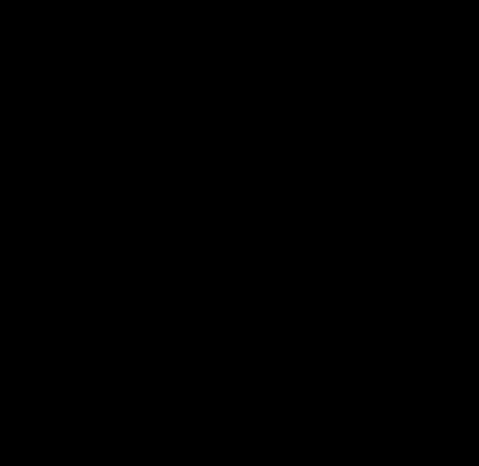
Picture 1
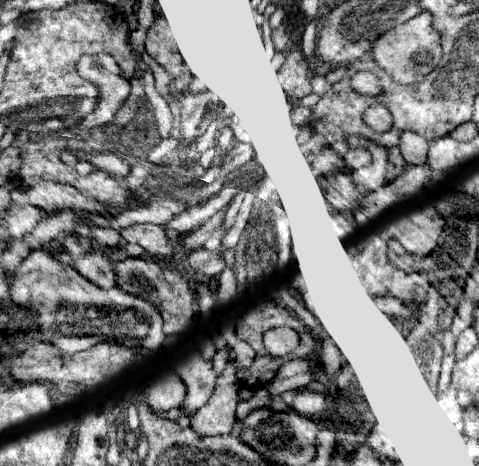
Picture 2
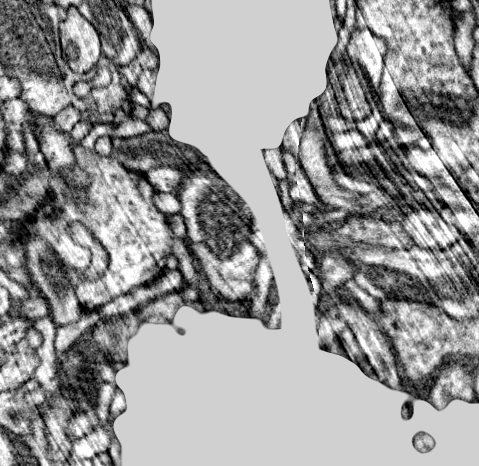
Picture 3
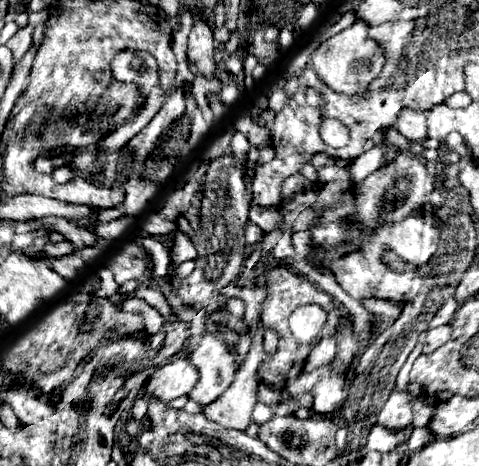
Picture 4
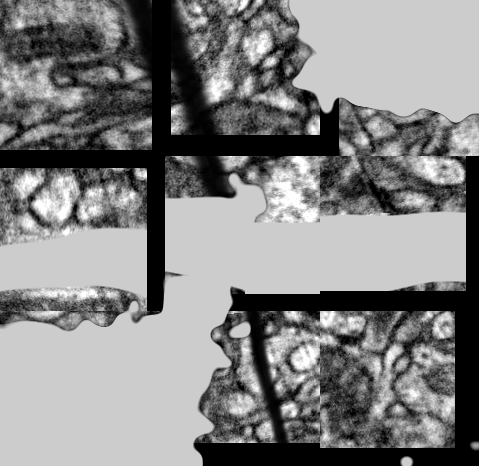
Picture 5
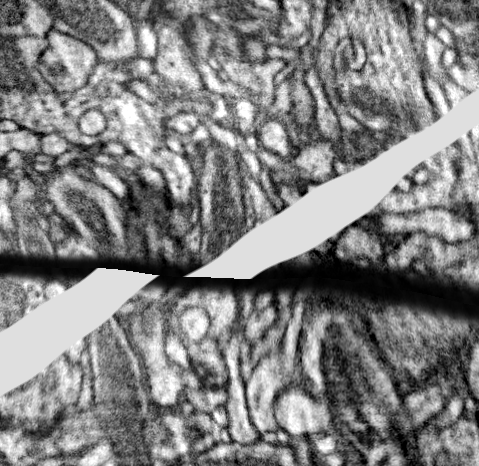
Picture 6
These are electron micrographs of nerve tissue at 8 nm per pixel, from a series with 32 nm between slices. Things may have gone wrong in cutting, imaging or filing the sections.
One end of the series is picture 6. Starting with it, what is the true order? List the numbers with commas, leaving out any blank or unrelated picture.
6, 4, 2, 5, 3

